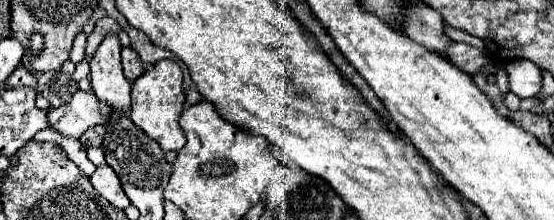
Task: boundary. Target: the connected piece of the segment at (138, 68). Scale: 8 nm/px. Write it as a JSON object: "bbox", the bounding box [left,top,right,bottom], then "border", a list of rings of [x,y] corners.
{"bbox":[125,48,145,80],"border":[[[125,48],[125,76],[127,76],[127,80],[135,80],[143,72],[145,72],[145,66],[143,66],[139,54],[131,48]]]}

